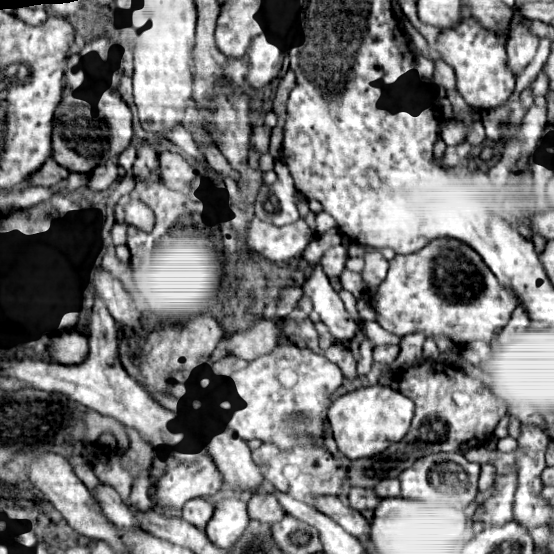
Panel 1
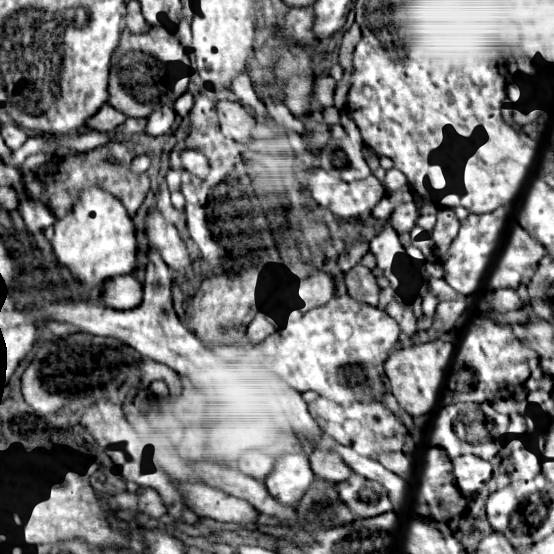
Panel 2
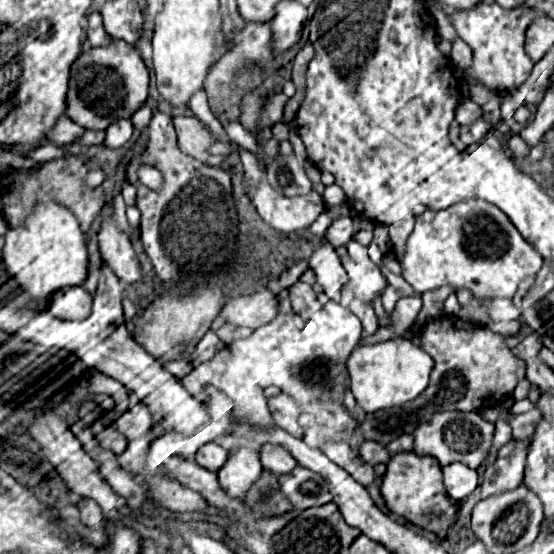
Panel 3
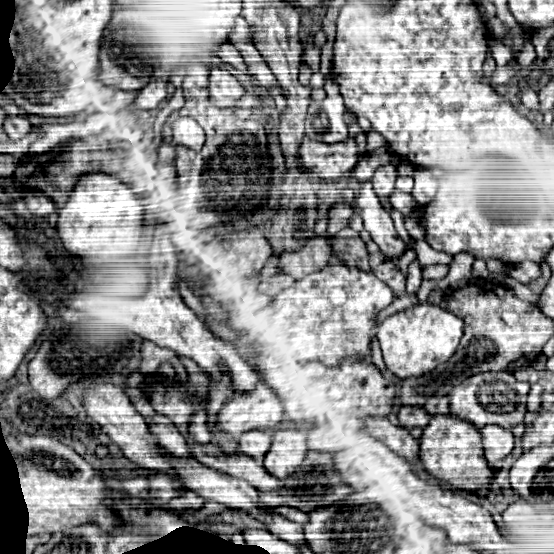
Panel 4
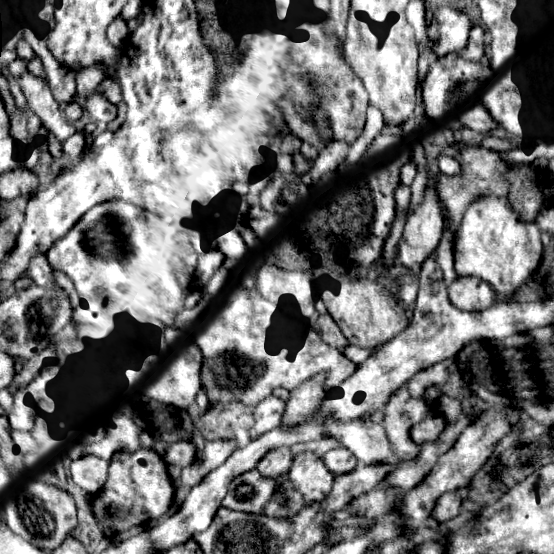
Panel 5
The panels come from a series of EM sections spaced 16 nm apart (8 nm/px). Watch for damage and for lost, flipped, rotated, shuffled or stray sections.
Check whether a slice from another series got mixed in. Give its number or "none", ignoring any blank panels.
none

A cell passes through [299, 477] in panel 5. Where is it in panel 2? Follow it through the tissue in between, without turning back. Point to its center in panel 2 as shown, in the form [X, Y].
[292, 475]

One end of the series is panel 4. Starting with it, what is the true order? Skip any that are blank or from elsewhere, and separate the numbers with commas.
4, 1, 2, 3, 5

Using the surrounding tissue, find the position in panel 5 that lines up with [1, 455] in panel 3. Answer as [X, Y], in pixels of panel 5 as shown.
[539, 453]

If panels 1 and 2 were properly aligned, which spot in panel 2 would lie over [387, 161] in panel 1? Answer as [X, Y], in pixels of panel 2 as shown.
[454, 118]

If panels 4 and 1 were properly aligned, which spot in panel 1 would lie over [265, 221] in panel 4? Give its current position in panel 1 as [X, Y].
[215, 303]

